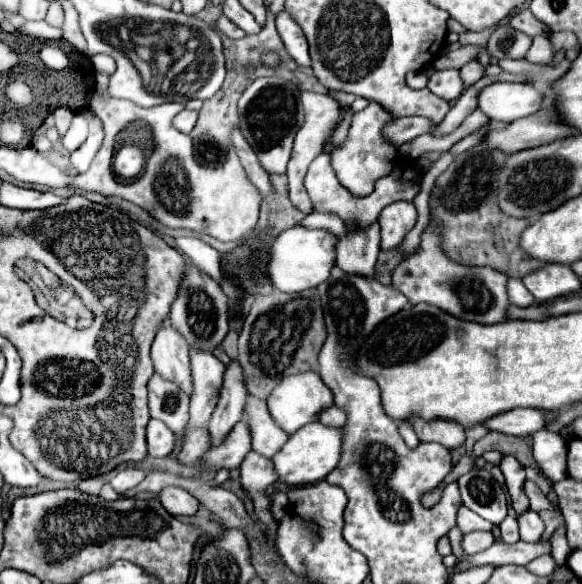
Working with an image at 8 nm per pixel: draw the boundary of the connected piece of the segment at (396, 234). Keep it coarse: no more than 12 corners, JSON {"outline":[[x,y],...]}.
{"outline":[[412,201],[384,207],[382,249],[396,247],[416,225]]}

